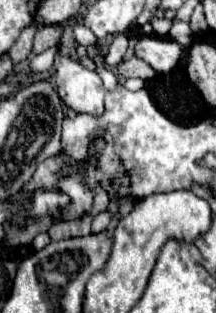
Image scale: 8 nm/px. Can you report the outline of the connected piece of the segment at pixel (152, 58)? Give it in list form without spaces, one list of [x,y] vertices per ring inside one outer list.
[[[141,36],[135,46],[135,56],[163,74],[171,74],[179,66],[185,52],[187,48],[183,48],[179,42],[159,36]]]

